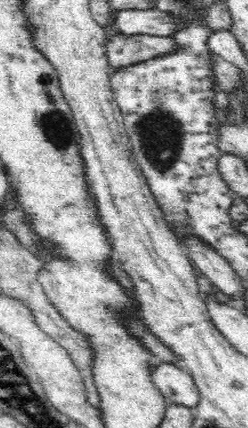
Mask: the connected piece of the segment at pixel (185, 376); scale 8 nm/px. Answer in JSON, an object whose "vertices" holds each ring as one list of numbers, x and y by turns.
{"vertices":[[161,362,152,371,152,381,170,403,194,408,199,402,199,391,192,376,174,364]]}

